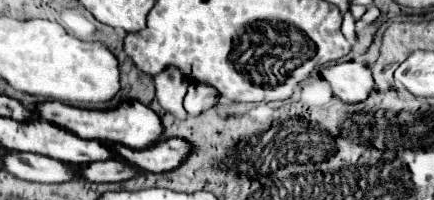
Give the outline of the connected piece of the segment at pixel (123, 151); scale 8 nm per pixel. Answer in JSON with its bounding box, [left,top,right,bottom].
[107,139,193,173]

